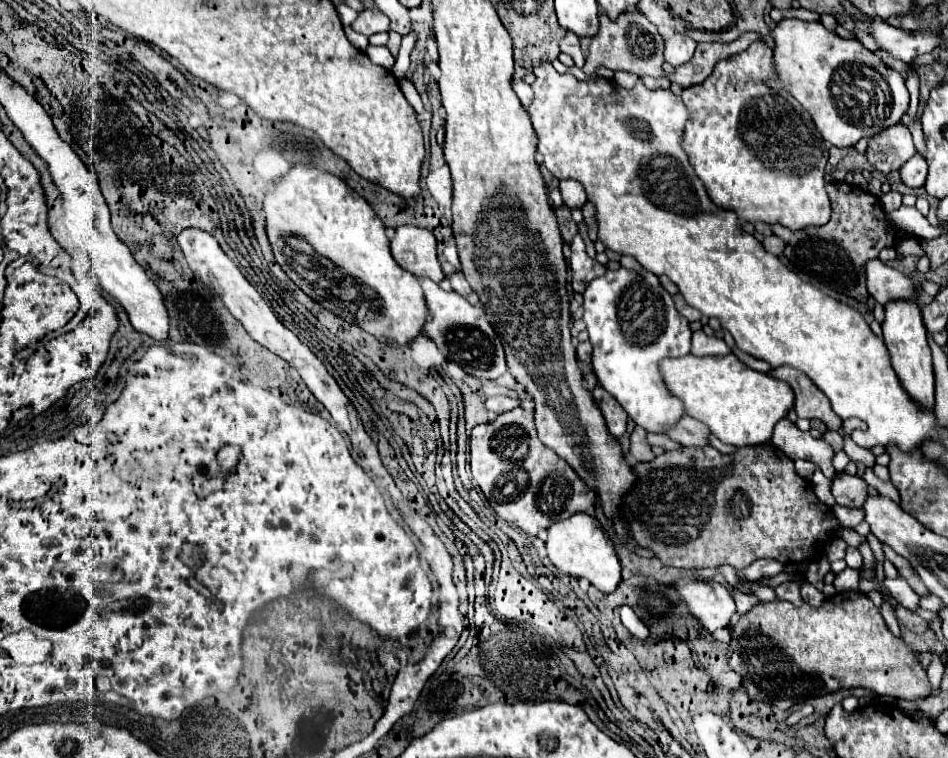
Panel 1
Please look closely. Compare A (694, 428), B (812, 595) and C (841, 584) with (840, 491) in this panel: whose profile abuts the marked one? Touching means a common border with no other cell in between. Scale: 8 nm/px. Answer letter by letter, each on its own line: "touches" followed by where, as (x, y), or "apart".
A: apart
B: apart
C: apart

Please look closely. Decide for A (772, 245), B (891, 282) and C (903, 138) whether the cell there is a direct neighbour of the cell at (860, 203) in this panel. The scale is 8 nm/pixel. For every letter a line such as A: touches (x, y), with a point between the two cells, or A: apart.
A: touches (782, 240)
B: touches (866, 275)
C: apart

